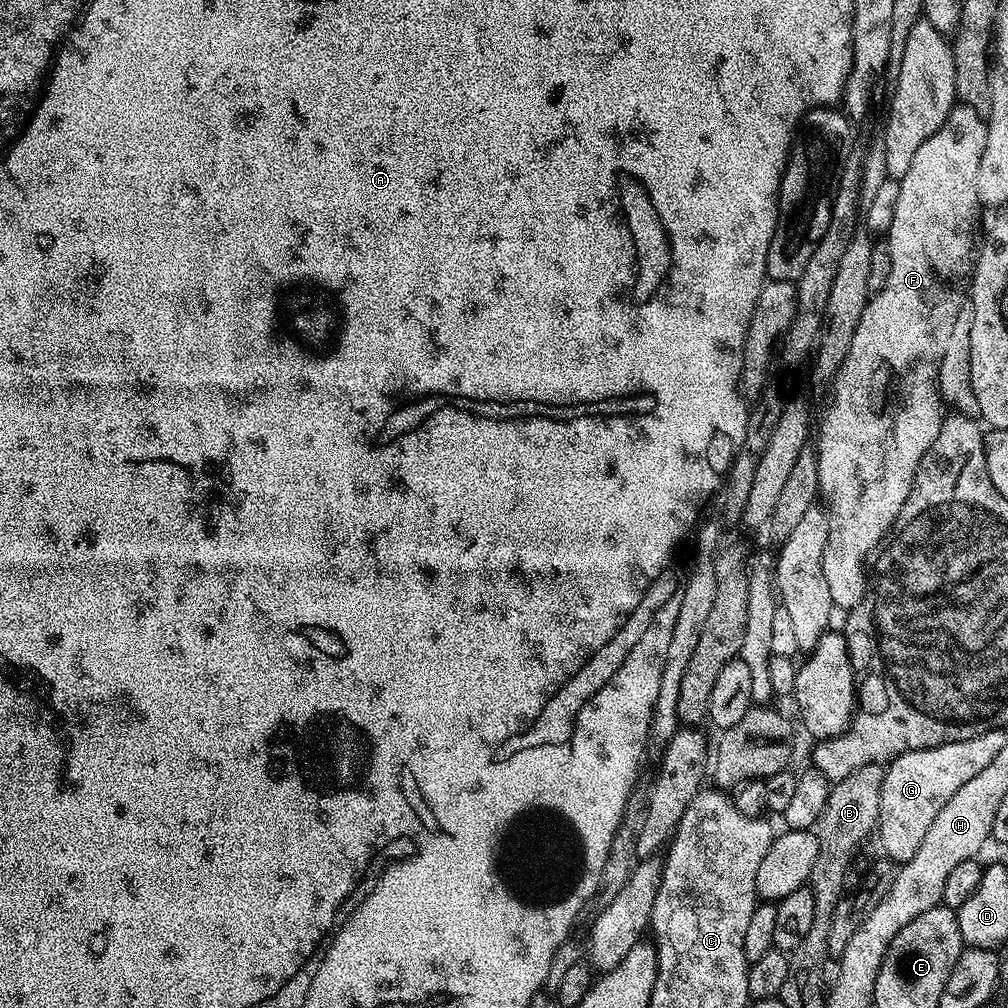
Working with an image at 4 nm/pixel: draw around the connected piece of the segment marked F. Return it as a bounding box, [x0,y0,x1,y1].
[814,103,988,610]

